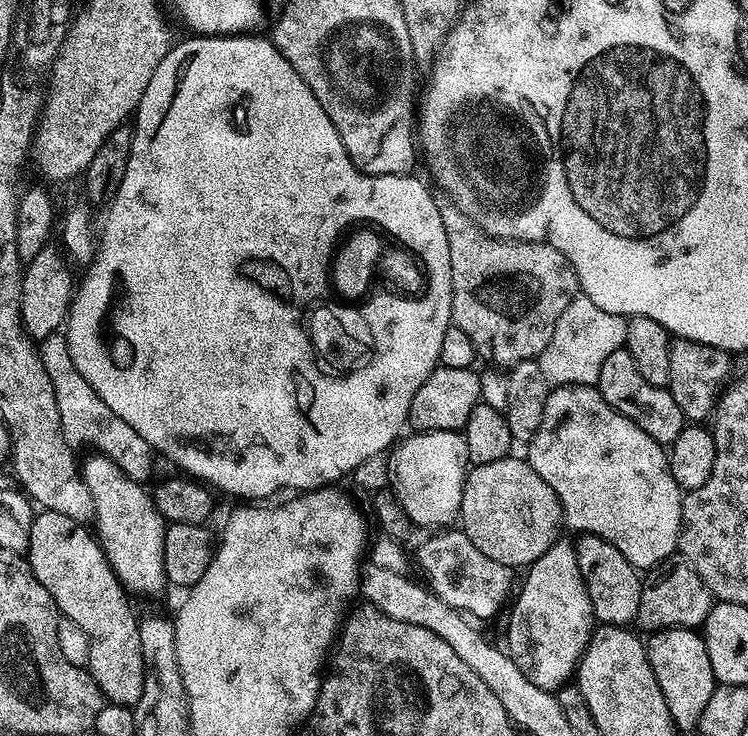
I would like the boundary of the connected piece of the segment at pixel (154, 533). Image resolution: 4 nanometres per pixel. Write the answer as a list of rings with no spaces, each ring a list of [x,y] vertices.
[[[98,454],[94,458],[83,463],[82,475],[94,498],[95,531],[98,533],[100,546],[104,549],[105,558],[125,589],[138,592],[162,591],[166,588],[162,562],[166,522],[156,513],[149,489],[143,483],[129,479],[107,457]]]

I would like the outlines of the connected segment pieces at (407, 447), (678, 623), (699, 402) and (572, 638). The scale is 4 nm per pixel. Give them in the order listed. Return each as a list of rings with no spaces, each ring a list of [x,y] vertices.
[[[413,431],[411,435],[405,435],[387,457],[391,490],[417,529],[447,529],[457,523],[462,506],[464,480],[470,467],[466,442],[459,431]]]
[[[669,558],[657,564],[643,577],[642,602],[638,602],[636,620],[647,630],[661,628],[699,629],[710,614],[714,603],[712,592],[698,578],[698,570],[687,564],[682,558]]]
[[[679,338],[672,340],[670,382],[667,389],[674,402],[678,402],[678,410],[682,410],[685,421],[708,422],[713,419],[721,395],[729,383],[728,375],[732,372],[732,360],[730,353],[718,346],[706,346],[702,342]]]
[[[575,543],[552,544],[524,574],[524,585],[508,616],[506,651],[534,686],[555,693],[573,679],[594,627],[590,594],[586,594],[584,579],[578,570]]]

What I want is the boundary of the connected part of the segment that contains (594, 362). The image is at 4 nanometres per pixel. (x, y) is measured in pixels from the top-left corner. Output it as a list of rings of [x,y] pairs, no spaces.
[[[578,294],[562,310],[562,318],[554,326],[554,338],[550,338],[550,346],[542,350],[538,363],[546,382],[552,388],[561,388],[567,384],[590,384],[595,386],[598,374],[602,374],[602,366],[606,358],[614,354],[614,350],[624,347],[628,320],[618,314],[610,314],[610,310],[602,310],[590,302],[590,298]]]

